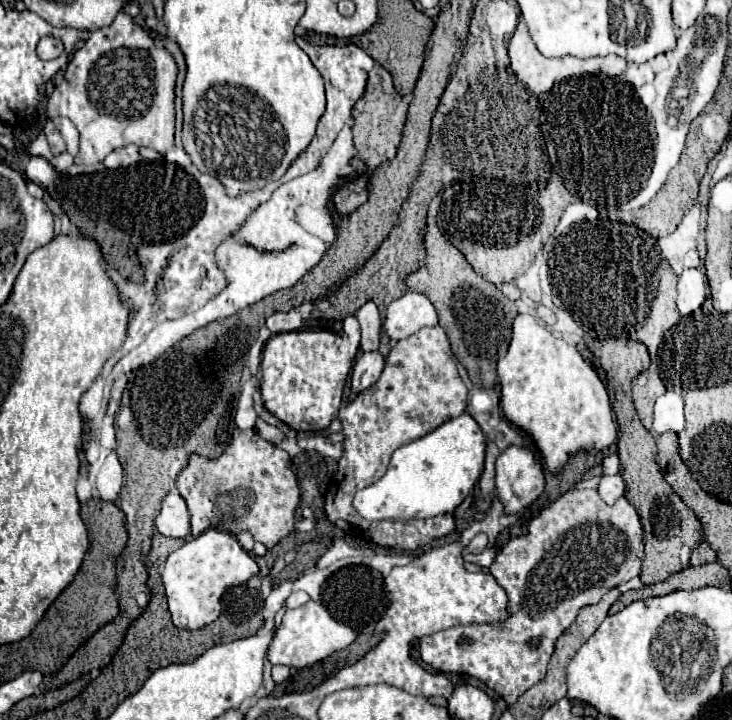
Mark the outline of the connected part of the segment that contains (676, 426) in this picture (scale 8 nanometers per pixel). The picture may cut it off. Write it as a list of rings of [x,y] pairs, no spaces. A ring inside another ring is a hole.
[[[679,375],[674,377],[673,385],[672,391],[665,392],[655,402],[655,418],[653,418],[651,430],[657,432],[657,434],[685,430],[685,426],[683,428],[683,424],[685,424],[685,411],[683,416],[683,390],[681,390],[681,378],[679,378]]]

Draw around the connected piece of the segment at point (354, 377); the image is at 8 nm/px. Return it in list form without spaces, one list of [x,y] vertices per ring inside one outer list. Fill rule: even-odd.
[[[365,352],[361,358],[357,358],[351,374],[351,390],[353,394],[367,390],[377,382],[385,368],[385,358],[379,352]]]

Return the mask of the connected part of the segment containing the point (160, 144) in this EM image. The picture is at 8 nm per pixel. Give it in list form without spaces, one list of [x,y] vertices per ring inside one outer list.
[[[119,12],[111,26],[93,32],[89,40],[73,54],[63,82],[55,86],[47,104],[47,124],[51,128],[51,116],[67,116],[73,120],[81,134],[79,154],[75,156],[75,164],[97,164],[103,162],[107,154],[117,150],[119,146],[135,144],[149,146],[159,154],[165,154],[173,148],[173,132],[175,132],[175,76],[177,66],[173,56],[160,48],[151,40],[151,36],[141,26],[135,26],[131,16]]]

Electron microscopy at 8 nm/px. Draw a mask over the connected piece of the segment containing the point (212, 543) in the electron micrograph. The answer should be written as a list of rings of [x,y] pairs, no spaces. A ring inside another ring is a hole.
[[[207,530],[197,538],[185,542],[179,550],[171,552],[161,574],[167,592],[169,612],[177,628],[193,630],[203,628],[217,620],[221,614],[221,596],[227,588],[247,582],[259,572],[257,562],[239,546],[233,534],[223,530]]]

